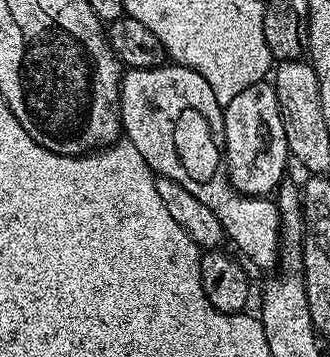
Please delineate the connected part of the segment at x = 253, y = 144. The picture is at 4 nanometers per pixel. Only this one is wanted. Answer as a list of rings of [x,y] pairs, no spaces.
[[[260,81],[241,89],[223,109],[223,153],[227,178],[243,195],[267,197],[284,182],[289,164],[281,105],[270,82]]]

